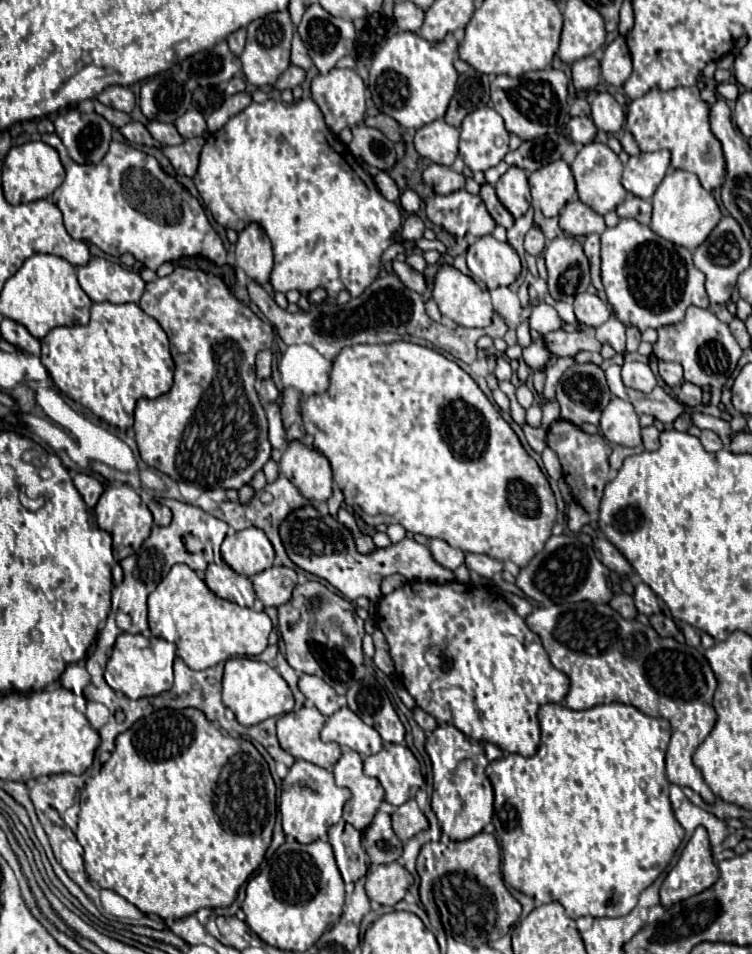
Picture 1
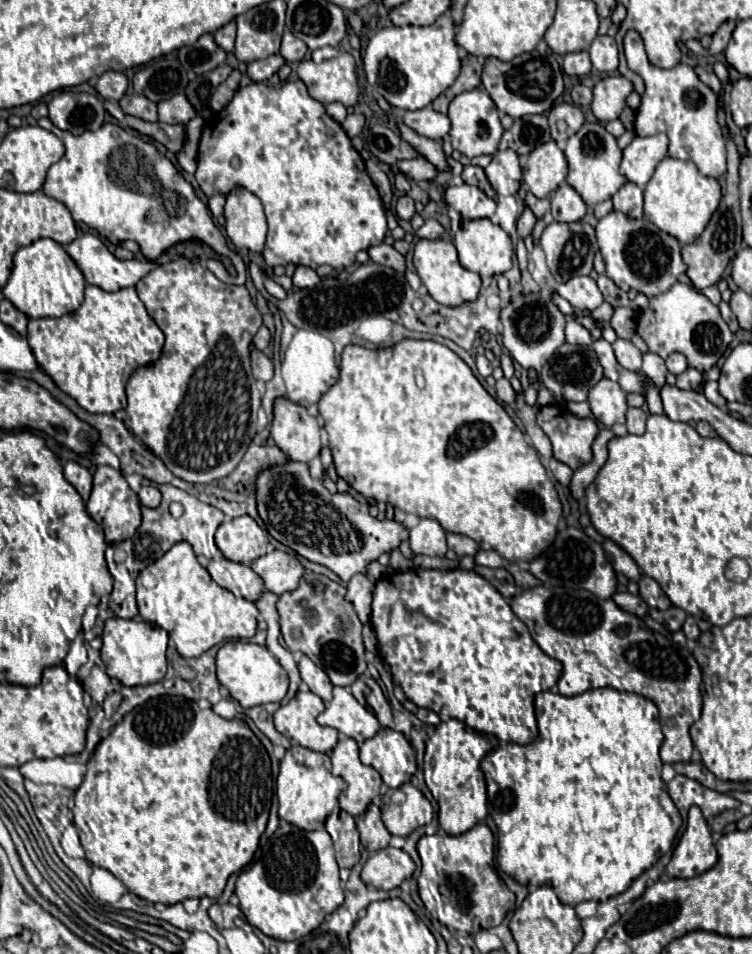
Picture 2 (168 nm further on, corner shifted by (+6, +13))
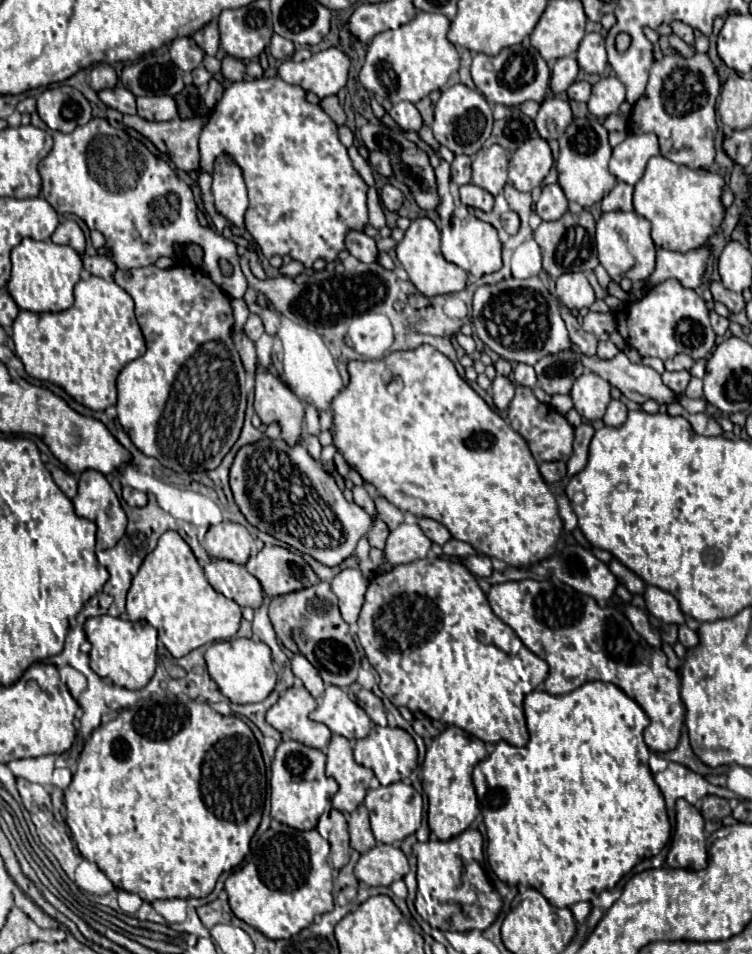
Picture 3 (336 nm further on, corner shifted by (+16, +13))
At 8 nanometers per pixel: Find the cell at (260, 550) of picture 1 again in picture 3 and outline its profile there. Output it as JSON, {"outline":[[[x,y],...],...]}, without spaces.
{"outline":[[[222,512],[222,522],[210,524],[204,542],[208,556],[224,558],[236,564],[246,564],[248,558],[256,556],[265,546],[258,538],[258,534],[252,534],[242,524],[226,520],[224,512]]]}

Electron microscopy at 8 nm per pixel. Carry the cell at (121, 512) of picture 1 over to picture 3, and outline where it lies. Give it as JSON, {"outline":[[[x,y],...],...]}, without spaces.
{"outline":[[[86,470],[80,476],[78,494],[72,500],[78,516],[92,520],[98,526],[96,546],[100,550],[112,548],[126,532],[126,514],[120,506],[106,476],[98,470]]]}

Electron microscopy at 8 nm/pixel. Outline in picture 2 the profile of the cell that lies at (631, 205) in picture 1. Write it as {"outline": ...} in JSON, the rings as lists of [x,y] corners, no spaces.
{"outline":[[[626,182],[614,196],[614,210],[628,214],[630,218],[642,218],[642,188],[632,182]]]}

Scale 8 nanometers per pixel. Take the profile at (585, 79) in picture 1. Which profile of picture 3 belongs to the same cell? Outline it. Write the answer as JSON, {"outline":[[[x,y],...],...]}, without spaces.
{"outline":[[[564,56],[558,58],[554,68],[552,68],[552,78],[550,78],[550,88],[554,94],[562,94],[572,82],[576,82],[578,76],[578,62],[574,56]]]}

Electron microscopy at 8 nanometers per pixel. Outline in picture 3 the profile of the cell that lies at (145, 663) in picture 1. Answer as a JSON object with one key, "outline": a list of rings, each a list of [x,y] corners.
{"outline":[[[114,616],[88,618],[84,632],[92,644],[90,664],[94,672],[102,678],[110,678],[116,686],[128,690],[144,688],[156,670],[156,628],[148,622],[130,622]]]}

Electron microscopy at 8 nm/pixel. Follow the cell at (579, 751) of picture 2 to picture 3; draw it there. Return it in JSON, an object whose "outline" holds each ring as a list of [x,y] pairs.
{"outline":[[[588,682],[580,688],[576,688],[570,694],[562,694],[562,696],[552,696],[544,690],[534,690],[524,698],[524,714],[526,714],[526,722],[528,722],[528,732],[530,732],[530,742],[524,748],[516,748],[510,746],[508,742],[498,742],[494,746],[494,752],[484,758],[482,762],[476,764],[472,780],[474,780],[474,788],[478,794],[478,804],[484,816],[484,824],[488,830],[488,862],[490,868],[494,870],[494,874],[508,884],[526,884],[536,888],[540,894],[546,896],[546,900],[556,906],[556,908],[570,908],[580,900],[586,902],[594,902],[598,898],[600,892],[604,890],[612,890],[628,872],[632,872],[632,868],[642,862],[644,858],[652,858],[656,856],[666,842],[670,840],[670,822],[668,822],[668,814],[666,814],[666,806],[664,806],[664,796],[660,792],[660,788],[656,788],[654,776],[648,768],[648,756],[650,750],[644,744],[644,728],[650,724],[646,712],[630,698],[626,696],[618,686],[614,684],[606,684],[606,682]]]}

